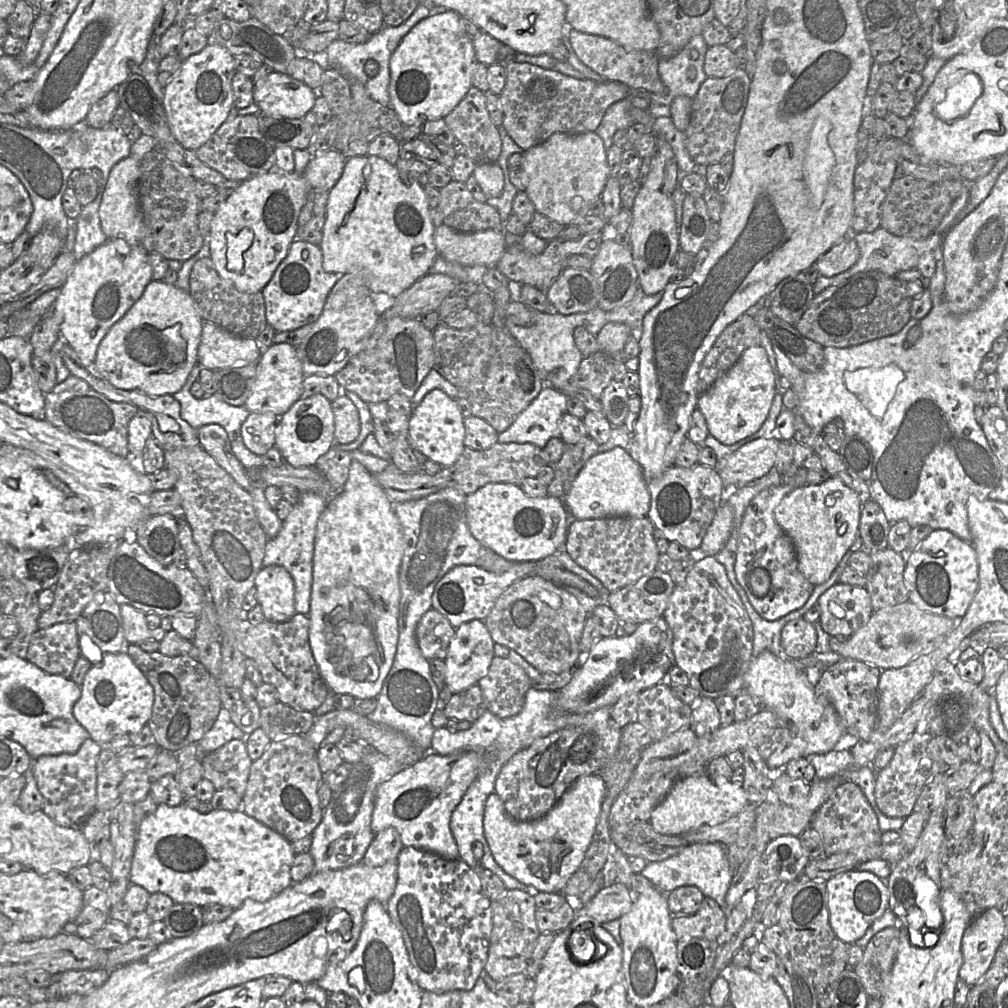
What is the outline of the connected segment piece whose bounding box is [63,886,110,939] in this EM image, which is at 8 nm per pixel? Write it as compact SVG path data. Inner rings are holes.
M89 887L84 890L82 910L73 922L64 927L63 932L89 939L108 922L109 911L109 891Z

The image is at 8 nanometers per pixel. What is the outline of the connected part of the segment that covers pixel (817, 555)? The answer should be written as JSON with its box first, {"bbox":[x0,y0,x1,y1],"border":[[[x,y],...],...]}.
{"bbox":[774,477,862,586],"border":[[[835,477],[826,478],[821,484],[795,488],[785,496],[774,511],[775,520],[792,540],[798,558],[798,567],[814,586],[829,579],[859,535],[862,504],[856,492]]]}

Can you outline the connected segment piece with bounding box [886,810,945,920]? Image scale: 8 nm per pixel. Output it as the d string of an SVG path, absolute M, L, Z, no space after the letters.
M944 810L931 812L914 849L892 866L892 871L886 880L886 884L889 892L889 908L898 919L904 918L906 920L906 912L910 912L915 906L916 892L914 881L917 877L927 876L941 888L939 852L945 836L943 825Z

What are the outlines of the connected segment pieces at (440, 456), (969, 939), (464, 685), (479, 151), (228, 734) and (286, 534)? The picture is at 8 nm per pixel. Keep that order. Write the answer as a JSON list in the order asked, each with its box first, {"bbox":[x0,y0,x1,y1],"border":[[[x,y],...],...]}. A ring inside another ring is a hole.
[{"bbox":[408,389,465,467],"border":[[[435,389],[426,394],[409,415],[408,438],[415,451],[442,467],[453,465],[465,449],[464,417],[455,399]]]},{"bbox":[959,908,1006,986],"border":[[[989,908],[973,918],[962,938],[962,964],[959,978],[972,986],[983,980],[985,973],[992,966],[995,953],[1006,939],[1005,919],[999,908]]]},{"bbox":[445,620,494,694],"border":[[[471,620],[461,624],[453,636],[445,657],[445,684],[446,687],[456,694],[476,685],[489,669],[494,654],[493,641],[484,621]]]},{"bbox":[443,87,502,163],"border":[[[471,87],[458,105],[443,119],[458,143],[462,145],[462,152],[469,158],[476,163],[497,162],[502,149],[502,140],[487,111],[484,92]]]},{"bbox":[197,708,247,758],"border":[[[222,708],[212,728],[199,740],[197,746],[197,757],[203,758],[224,746],[231,740],[246,742],[247,736],[231,721],[229,712]]]},{"bbox":[263,493,327,615],"border":[[[302,493],[299,502],[293,506],[283,521],[277,536],[266,542],[263,566],[281,566],[291,575],[295,585],[295,610],[296,613],[303,615],[308,615],[310,612],[316,527],[327,502],[327,499],[318,494]]]}]

